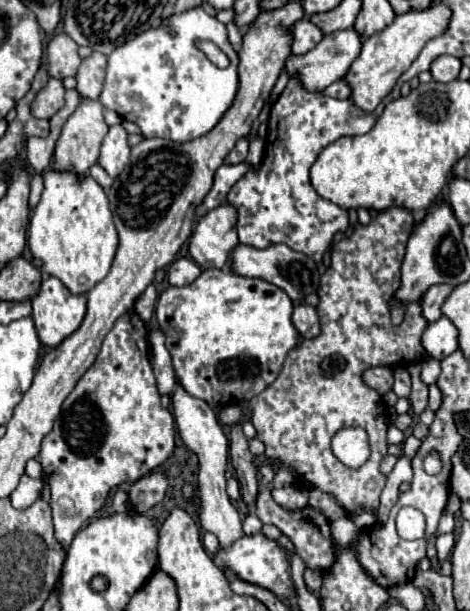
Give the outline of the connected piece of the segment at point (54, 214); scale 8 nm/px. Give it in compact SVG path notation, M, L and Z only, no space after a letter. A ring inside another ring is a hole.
M47 169L43 173L43 183L45 183L45 189L29 221L29 231L27 231L29 249L35 257L43 261L41 271L45 275L59 277L67 285L67 289L71 289L71 293L87 293L99 279L103 279L109 273L111 261L115 257L117 243L119 243L107 195L103 187L89 173L77 175L75 171Z

